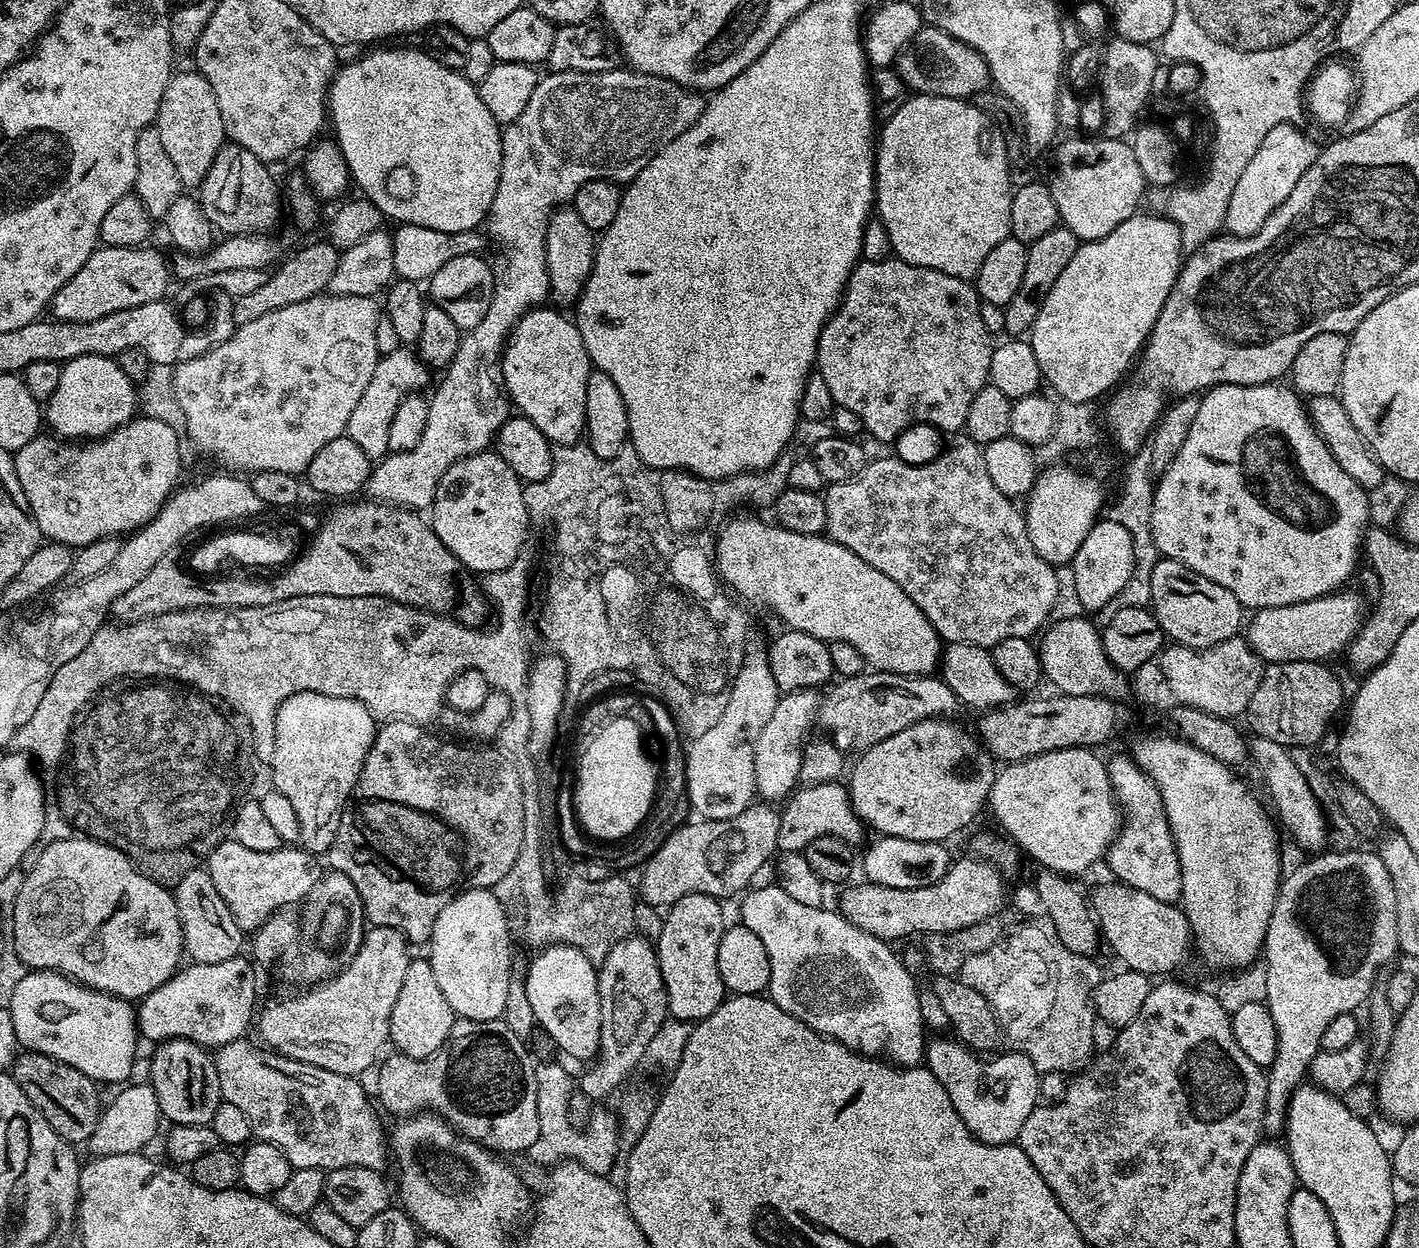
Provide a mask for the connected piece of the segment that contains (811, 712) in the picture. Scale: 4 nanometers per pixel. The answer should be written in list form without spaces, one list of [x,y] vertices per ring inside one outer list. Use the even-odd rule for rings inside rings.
[[[804,688],[801,692],[785,692],[781,695],[779,702],[774,706],[774,714],[770,714],[769,720],[766,722],[766,726],[762,726],[762,734],[758,734],[758,742],[756,743],[756,750],[754,752],[754,778],[756,779],[756,791],[758,793],[759,799],[764,802],[779,802],[787,801],[790,796],[792,796],[794,789],[800,784],[800,767],[802,766],[802,758],[804,757],[804,745],[809,739],[812,724],[814,728],[814,721],[817,719],[818,713],[820,711],[820,701],[822,699],[821,693],[819,691]]]

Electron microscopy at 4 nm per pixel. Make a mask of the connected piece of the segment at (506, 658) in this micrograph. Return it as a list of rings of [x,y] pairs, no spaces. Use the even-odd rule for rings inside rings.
[[[514,563],[506,570],[491,573],[487,577],[488,592],[487,599],[494,609],[494,620],[496,616],[496,625],[489,632],[483,632],[485,629],[480,626],[469,626],[451,615],[440,617],[432,610],[421,610],[419,607],[410,604],[400,604],[396,600],[385,600],[383,596],[359,596],[358,598],[334,598],[333,596],[307,596],[306,598],[290,598],[286,602],[278,602],[274,608],[234,608],[231,610],[213,610],[210,608],[188,608],[184,612],[167,612],[161,616],[152,616],[149,620],[139,620],[133,624],[120,624],[116,628],[102,626],[90,638],[92,646],[86,646],[86,650],[79,652],[74,658],[70,658],[63,664],[57,672],[50,678],[50,686],[46,694],[42,694],[42,702],[38,702],[38,710],[16,731],[15,743],[19,745],[25,753],[31,755],[40,755],[41,759],[48,765],[56,763],[56,758],[63,747],[64,731],[68,726],[68,720],[71,720],[72,712],[76,711],[80,704],[84,703],[84,698],[92,692],[97,685],[104,683],[109,677],[119,675],[122,672],[157,672],[169,673],[172,676],[184,676],[184,680],[196,680],[200,688],[208,688],[208,692],[224,692],[224,696],[232,696],[248,716],[252,716],[252,724],[256,724],[256,744],[260,744],[260,756],[264,756],[271,761],[274,754],[274,734],[276,733],[276,715],[282,706],[282,702],[287,696],[294,695],[295,692],[317,692],[318,694],[330,694],[331,696],[341,696],[342,698],[354,698],[361,700],[363,704],[371,710],[373,716],[383,718],[385,721],[390,720],[409,720],[411,724],[427,725],[427,720],[432,720],[440,712],[440,704],[445,703],[444,695],[450,686],[450,682],[458,674],[473,668],[478,670],[488,680],[489,685],[497,693],[504,693],[509,698],[523,697],[528,682],[529,661],[524,661],[524,656],[520,653],[520,627],[523,626],[524,620],[524,603],[528,600],[528,572],[520,568],[519,563]],[[268,636],[288,636],[288,652],[275,652],[276,644]]]

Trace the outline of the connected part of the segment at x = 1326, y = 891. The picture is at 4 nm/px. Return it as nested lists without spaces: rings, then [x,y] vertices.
[[[1321,851],[1319,854],[1308,858],[1305,864],[1300,864],[1292,873],[1285,875],[1280,882],[1280,893],[1274,902],[1274,914],[1270,914],[1270,926],[1266,930],[1266,938],[1264,939],[1264,951],[1262,957],[1266,962],[1266,994],[1265,1001],[1267,1003],[1270,1014],[1274,1018],[1274,1030],[1278,1034],[1278,1050],[1276,1057],[1272,1063],[1272,1067],[1267,1069],[1266,1079],[1268,1089],[1266,1090],[1266,1102],[1264,1103],[1264,1123],[1263,1131],[1280,1132],[1285,1131],[1288,1123],[1288,1103],[1292,1095],[1296,1093],[1296,1089],[1305,1083],[1306,1077],[1309,1075],[1312,1060],[1322,1050],[1320,1043],[1322,1042],[1322,1033],[1326,1030],[1326,1026],[1330,1026],[1330,1022],[1334,1022],[1334,1018],[1338,1018],[1338,1014],[1346,1014],[1347,1012],[1355,1013],[1356,1008],[1363,1009],[1367,1005],[1368,997],[1377,987],[1376,975],[1379,974],[1380,968],[1384,968],[1388,964],[1388,960],[1392,960],[1398,956],[1400,943],[1398,942],[1398,926],[1396,925],[1396,903],[1394,902],[1394,882],[1390,882],[1390,874],[1386,871],[1386,866],[1382,866],[1382,858],[1375,851],[1372,852],[1328,852]]]

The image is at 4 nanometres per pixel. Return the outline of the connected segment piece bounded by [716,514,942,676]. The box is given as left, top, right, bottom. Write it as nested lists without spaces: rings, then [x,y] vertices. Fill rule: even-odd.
[[[733,515],[716,538],[717,573],[745,605],[769,608],[793,632],[805,632],[825,642],[850,642],[850,646],[862,654],[865,665],[877,672],[927,676],[937,671],[942,655],[940,636],[934,626],[930,626],[926,614],[918,610],[914,598],[910,598],[894,578],[886,578],[882,570],[874,570],[874,566],[862,562],[854,550],[846,550],[846,546],[829,540],[827,535],[794,534],[794,530],[783,524],[768,520],[760,516]]]

